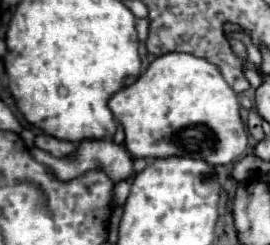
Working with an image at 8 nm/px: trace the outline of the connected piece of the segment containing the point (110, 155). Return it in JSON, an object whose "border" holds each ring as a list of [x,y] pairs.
{"border":[[[84,140],[84,142],[78,146],[78,150],[76,150],[76,154],[74,154],[72,158],[54,158],[52,154],[42,152],[42,150],[38,150],[38,148],[32,148],[30,152],[32,152],[32,156],[34,156],[40,164],[48,166],[48,170],[50,170],[50,172],[54,174],[54,178],[58,178],[60,182],[70,182],[70,180],[74,180],[74,178],[78,178],[78,176],[82,176],[82,174],[86,174],[86,172],[90,172],[90,170],[98,170],[98,168],[108,174],[108,178],[112,180],[112,184],[118,184],[120,180],[128,180],[128,178],[134,176],[134,162],[132,162],[128,150],[126,150],[124,146],[120,146],[120,144],[116,144],[116,142],[108,142],[108,140]]]}

